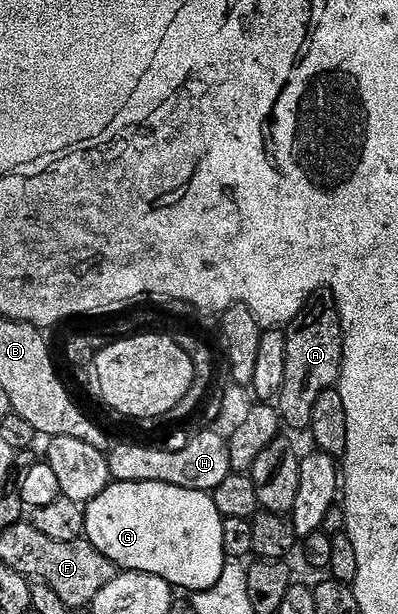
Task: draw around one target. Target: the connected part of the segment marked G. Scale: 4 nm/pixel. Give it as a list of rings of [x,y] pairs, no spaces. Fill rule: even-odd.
[[[112,482],[96,499],[86,504],[85,512],[86,539],[123,571],[149,573],[153,577],[161,577],[172,588],[179,590],[180,587],[194,593],[217,585],[217,577],[221,577],[223,566],[229,562],[221,541],[224,517],[218,511],[214,498],[206,491],[190,491],[164,483]]]

